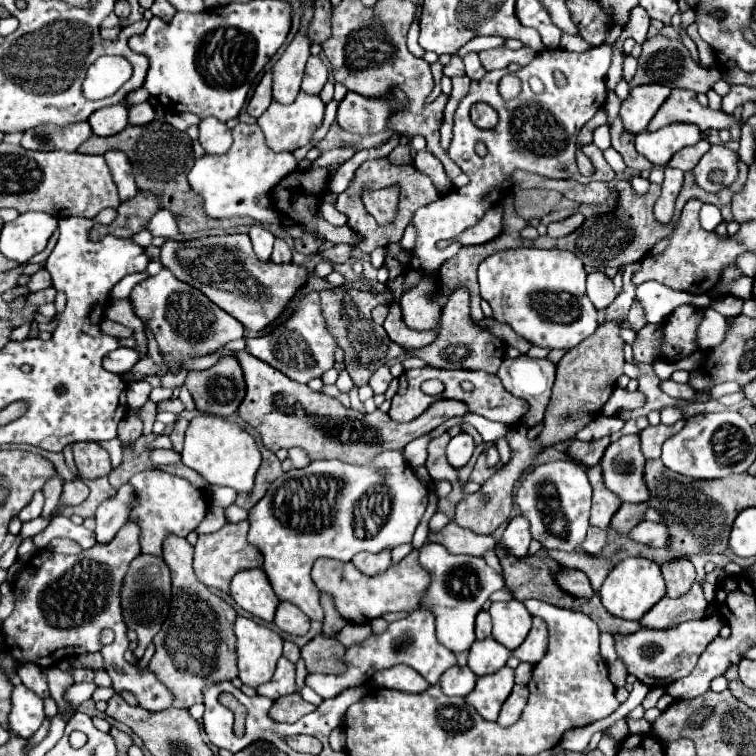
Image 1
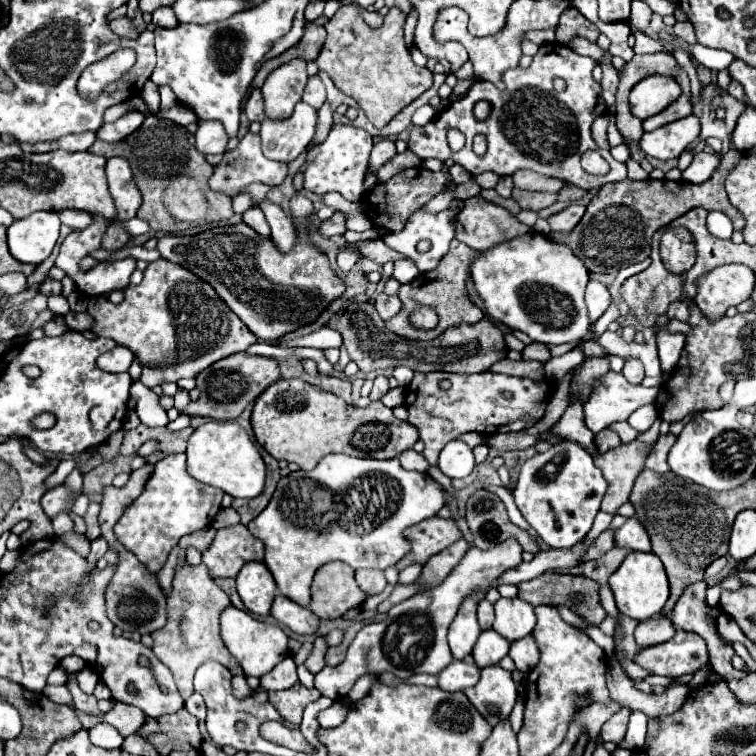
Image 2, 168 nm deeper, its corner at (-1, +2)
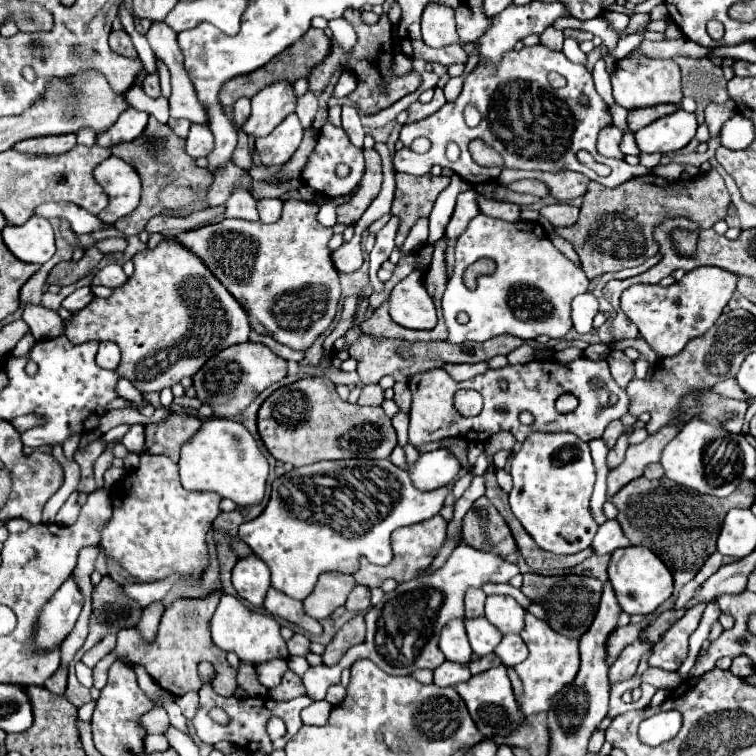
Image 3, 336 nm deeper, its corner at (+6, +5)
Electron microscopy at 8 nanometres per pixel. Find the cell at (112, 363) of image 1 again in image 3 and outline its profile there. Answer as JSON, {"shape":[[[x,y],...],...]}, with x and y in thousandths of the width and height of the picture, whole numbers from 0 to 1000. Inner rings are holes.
{"shape":[[[134,452],[126,476],[128,476],[128,484],[142,487],[142,489],[152,489],[160,479],[160,463],[149,452]]]}

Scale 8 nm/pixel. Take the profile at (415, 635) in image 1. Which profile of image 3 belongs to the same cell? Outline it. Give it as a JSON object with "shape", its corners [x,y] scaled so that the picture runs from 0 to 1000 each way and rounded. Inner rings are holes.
{"shape":[[[607,720],[594,741],[573,757],[570,762],[546,765],[541,770],[528,772],[520,783],[509,786],[517,788],[501,802],[488,804],[483,812],[485,839],[478,852],[464,854],[454,870],[443,881],[414,881],[401,892],[401,905],[406,910],[406,921],[414,926],[427,926],[433,910],[448,905],[451,886],[462,884],[472,870],[493,873],[507,889],[520,894],[541,894],[546,886],[565,884],[575,886],[589,876],[586,862],[581,860],[581,839],[586,828],[597,817],[612,817],[612,791],[620,778],[636,778],[644,770],[673,770],[681,759],[687,759],[684,746],[671,743],[665,735],[655,730],[631,728],[618,720]]]}

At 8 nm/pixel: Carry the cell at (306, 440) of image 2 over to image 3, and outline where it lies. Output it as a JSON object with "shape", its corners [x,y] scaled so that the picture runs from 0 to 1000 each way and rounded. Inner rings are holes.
{"shape":[[[430,497],[398,500],[364,516],[340,545],[340,566],[358,603],[388,616],[451,606],[515,606],[525,590],[522,566],[504,537],[454,532]]]}

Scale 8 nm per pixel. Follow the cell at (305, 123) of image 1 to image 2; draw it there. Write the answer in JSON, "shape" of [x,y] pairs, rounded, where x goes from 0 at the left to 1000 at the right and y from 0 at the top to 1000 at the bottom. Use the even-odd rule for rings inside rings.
{"shape":[[[397,134],[376,160],[347,160],[347,200],[360,213],[384,216],[410,192],[418,173],[421,147]]]}

